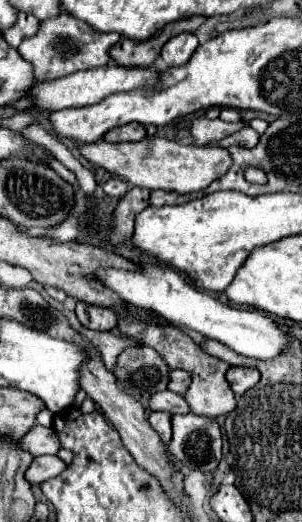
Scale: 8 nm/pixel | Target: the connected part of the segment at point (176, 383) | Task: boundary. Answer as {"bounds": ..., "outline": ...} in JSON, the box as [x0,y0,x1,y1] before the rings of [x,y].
{"bounds":[169,370,191,394],"outline":[[[171,370],[171,380],[169,380],[169,390],[177,392],[177,394],[185,394],[185,390],[189,388],[191,384],[191,374],[185,372],[185,370]]]}

